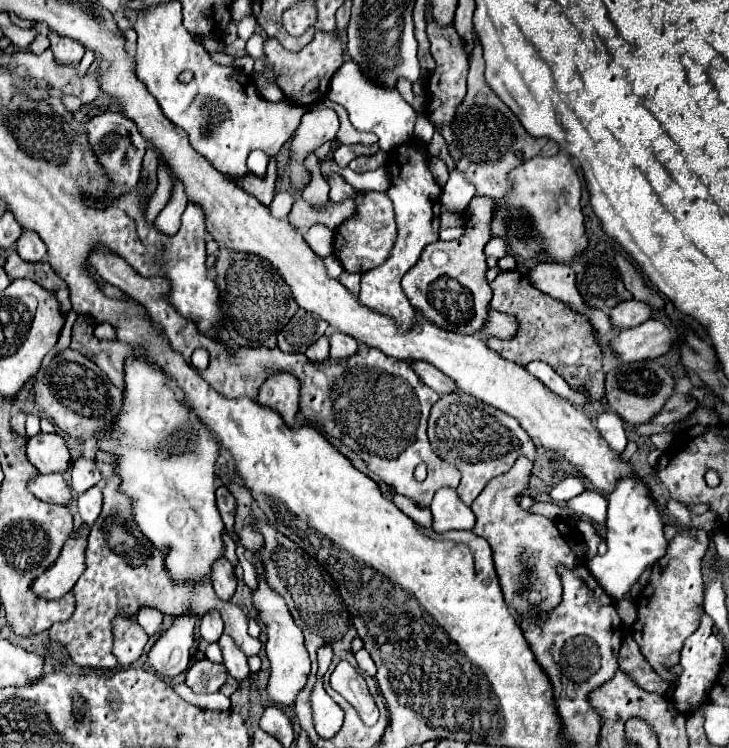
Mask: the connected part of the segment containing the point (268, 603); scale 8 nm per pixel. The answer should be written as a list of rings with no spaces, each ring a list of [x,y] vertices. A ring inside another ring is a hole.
[[[253,556],[253,564],[259,572],[259,588],[253,594],[253,604],[259,610],[261,620],[267,626],[267,636],[269,636],[269,640],[265,644],[267,658],[271,662],[271,676],[269,676],[269,684],[267,684],[267,696],[269,696],[269,700],[273,700],[279,706],[293,706],[299,692],[307,684],[307,676],[309,676],[309,668],[311,668],[309,654],[307,654],[305,644],[303,644],[301,628],[293,622],[285,600],[265,584],[265,578],[261,574],[261,562],[257,560],[257,556]]]

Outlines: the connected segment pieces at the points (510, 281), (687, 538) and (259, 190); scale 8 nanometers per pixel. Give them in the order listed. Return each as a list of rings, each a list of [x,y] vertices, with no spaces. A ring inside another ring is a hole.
[[[517,270],[501,272],[491,282],[491,288],[493,288],[491,306],[499,312],[513,314],[521,322],[521,328],[511,340],[489,338],[487,340],[489,348],[521,366],[527,366],[533,360],[543,360],[551,364],[555,372],[571,384],[571,388],[587,388],[595,400],[605,398],[603,352],[585,316],[579,316],[573,310],[565,308],[563,302],[551,298],[549,294],[541,294],[537,288],[533,288],[529,278]]]
[[[687,528],[679,532],[669,542],[667,554],[653,566],[651,582],[639,596],[637,622],[633,624],[633,640],[639,644],[641,654],[653,666],[653,670],[665,678],[673,676],[665,666],[679,664],[679,654],[693,630],[699,624],[699,614],[703,612],[703,578],[701,560],[709,548],[709,532],[701,528]]]
[[[271,158],[269,166],[267,166],[267,174],[265,178],[259,178],[257,174],[249,172],[249,176],[243,176],[239,182],[233,180],[235,184],[239,184],[239,188],[243,188],[245,192],[253,194],[261,204],[269,206],[269,202],[275,196],[275,182],[277,182],[277,160]]]

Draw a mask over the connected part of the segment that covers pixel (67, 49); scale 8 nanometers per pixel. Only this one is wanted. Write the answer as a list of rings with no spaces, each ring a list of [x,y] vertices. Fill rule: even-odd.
[[[49,32],[49,40],[51,40],[51,50],[53,50],[57,62],[61,62],[61,64],[81,62],[81,58],[85,54],[83,44],[77,44],[77,40],[57,36],[57,32]]]

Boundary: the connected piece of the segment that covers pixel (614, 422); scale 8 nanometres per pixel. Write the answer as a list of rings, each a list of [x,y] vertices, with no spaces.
[[[615,412],[601,414],[597,420],[597,430],[607,440],[609,448],[613,448],[613,452],[617,452],[617,454],[623,452],[623,448],[627,446],[627,436],[625,436],[623,420]]]

